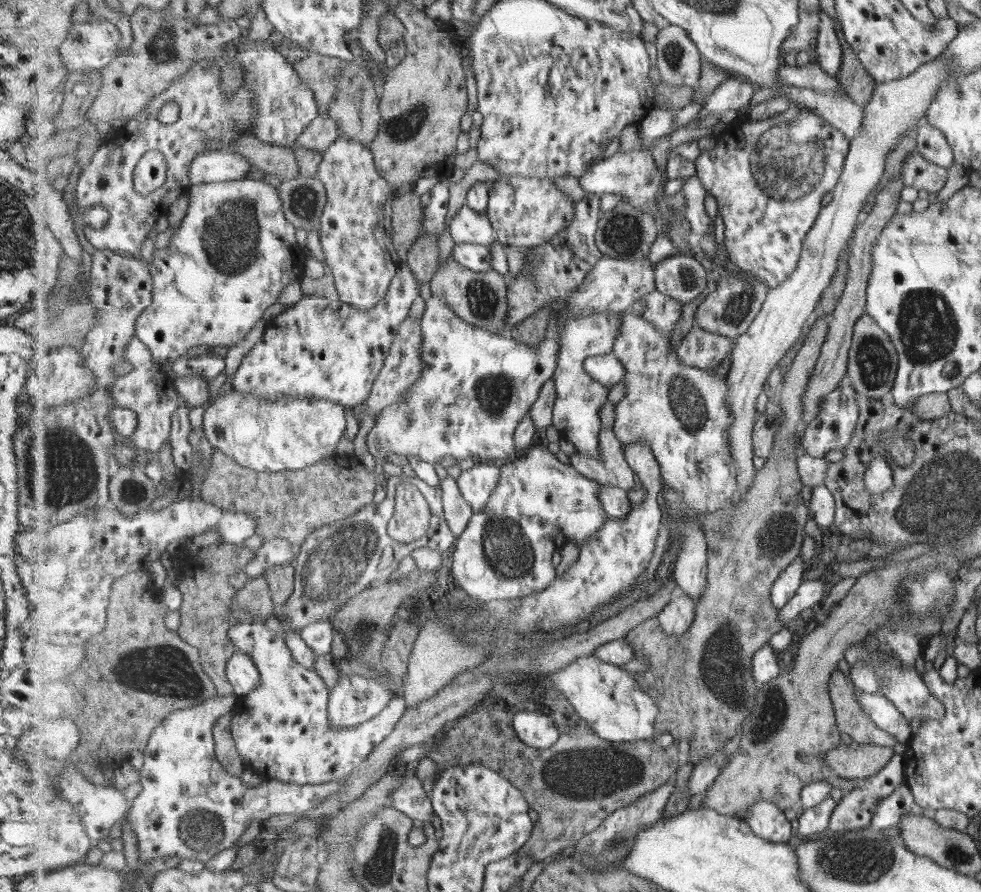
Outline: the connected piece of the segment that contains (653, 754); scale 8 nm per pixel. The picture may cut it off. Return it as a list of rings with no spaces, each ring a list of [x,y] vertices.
[[[491,706],[491,710],[480,707],[477,710],[476,707],[457,719],[448,732],[440,733],[443,744],[439,745],[439,750],[431,749],[430,759],[436,760],[444,769],[454,764],[479,766],[485,763],[523,791],[530,808],[538,812],[540,819],[535,823],[530,840],[516,853],[527,854],[537,862],[572,849],[615,810],[668,784],[675,784],[676,790],[667,803],[663,820],[687,810],[691,798],[689,779],[695,762],[688,761],[679,766],[677,745],[661,747],[657,740],[616,743],[601,740],[592,729],[579,726],[569,734],[562,734],[553,747],[538,749],[518,738],[515,715],[511,710],[501,710],[497,706]]]

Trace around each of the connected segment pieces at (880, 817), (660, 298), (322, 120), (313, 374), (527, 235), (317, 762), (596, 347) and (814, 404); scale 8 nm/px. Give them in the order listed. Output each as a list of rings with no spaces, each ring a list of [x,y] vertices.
[[[899,783],[895,790],[887,797],[879,799],[879,805],[875,807],[873,813],[873,821],[870,827],[878,828],[895,828],[899,825],[899,817],[905,813],[915,813],[915,815],[923,815],[921,806],[917,806],[913,802],[909,785],[907,783]]]
[[[659,290],[647,294],[644,299],[643,317],[655,323],[655,327],[659,327],[665,333],[675,330],[681,314],[683,314],[683,302],[667,296]]]
[[[320,115],[306,128],[297,144],[299,147],[325,152],[341,137],[341,134],[340,127],[334,119]]]
[[[406,263],[399,266],[398,274],[391,283],[388,296],[371,310],[357,310],[341,300],[331,301],[325,297],[303,296],[297,303],[269,321],[264,336],[242,359],[232,388],[239,393],[250,393],[269,403],[285,398],[326,399],[345,407],[358,408],[370,398],[375,380],[379,376],[385,358],[397,338],[399,328],[408,318],[415,299],[419,298],[419,282]]]
[[[501,176],[490,188],[488,216],[497,232],[498,243],[507,246],[535,248],[552,242],[557,234],[567,228],[575,218],[575,200],[563,192],[554,180],[549,178],[528,178],[527,176]]]
[[[235,598],[235,603],[230,604],[228,607],[228,637],[238,651],[242,651],[251,656],[253,663],[257,666],[259,673],[261,673],[261,683],[259,683],[259,686],[253,692],[241,697],[238,704],[233,708],[231,735],[236,742],[237,750],[246,766],[250,768],[250,770],[259,770],[259,774],[264,774],[262,779],[265,780],[280,779],[286,783],[297,783],[300,785],[323,785],[329,782],[345,780],[345,778],[353,772],[353,769],[356,769],[357,766],[369,757],[369,754],[373,753],[373,749],[376,748],[376,745],[381,744],[389,734],[393,733],[396,723],[405,715],[405,711],[407,710],[406,700],[403,695],[398,693],[394,696],[393,700],[391,700],[390,704],[385,707],[385,710],[381,711],[375,718],[372,718],[371,721],[365,722],[357,727],[352,727],[349,730],[343,730],[343,732],[331,729],[328,720],[330,689],[321,675],[317,674],[315,671],[309,671],[305,666],[302,666],[299,662],[295,661],[292,651],[285,642],[285,639],[280,636],[280,632],[281,631],[275,624],[270,625],[270,623],[266,623],[266,620],[260,618],[260,616],[252,616],[250,612],[244,612],[240,607],[240,604],[237,604],[237,598]]]
[[[603,311],[603,313],[579,313],[567,323],[559,325],[559,362],[555,367],[555,399],[553,426],[557,428],[561,438],[569,440],[576,451],[583,452],[591,458],[599,458],[601,432],[601,406],[607,402],[609,389],[593,378],[586,370],[589,357],[614,352],[615,340],[619,336],[619,328],[623,322],[625,311]]]
[[[899,174],[893,178],[893,181],[888,182],[884,190],[881,190],[881,192],[877,194],[869,215],[865,216],[864,221],[856,227],[853,242],[850,247],[849,261],[847,262],[846,286],[831,315],[829,335],[827,335],[825,344],[823,345],[819,362],[815,365],[815,371],[811,373],[811,379],[809,379],[809,385],[805,392],[805,397],[803,397],[803,421],[801,421],[801,425],[797,427],[797,434],[799,434],[799,438],[801,439],[805,436],[807,426],[817,418],[821,400],[829,394],[832,394],[839,387],[839,382],[843,380],[845,372],[848,372],[848,362],[850,359],[851,345],[853,345],[855,323],[857,323],[859,318],[863,316],[863,313],[866,312],[867,287],[873,266],[873,248],[877,245],[879,233],[895,213],[897,200],[899,200],[899,192],[902,187]]]

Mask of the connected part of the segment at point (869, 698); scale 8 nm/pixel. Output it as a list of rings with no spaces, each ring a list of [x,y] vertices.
[[[854,687],[859,704],[863,706],[863,710],[869,714],[876,726],[896,738],[898,742],[904,744],[909,742],[912,736],[910,722],[899,713],[898,707],[879,693],[867,693],[859,687]]]

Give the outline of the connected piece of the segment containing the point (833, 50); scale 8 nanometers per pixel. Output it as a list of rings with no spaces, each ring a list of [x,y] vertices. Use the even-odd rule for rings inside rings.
[[[821,9],[821,33],[817,42],[816,51],[819,56],[821,68],[829,74],[836,76],[843,65],[844,50],[839,38],[833,18]]]

